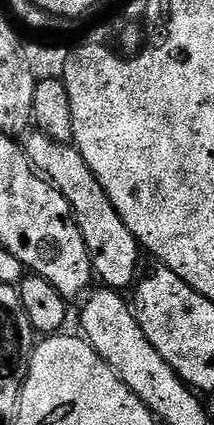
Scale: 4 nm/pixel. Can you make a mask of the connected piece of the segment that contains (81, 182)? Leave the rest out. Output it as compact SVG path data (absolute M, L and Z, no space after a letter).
M30 132L25 135L24 149L34 169L62 193L64 200L68 200L74 213L74 223L84 236L84 244L90 253L90 269L96 275L97 281L99 278L102 281L99 283L111 290L129 291L140 274L138 241L136 236L132 236L132 232L128 232L128 224L120 220L116 208L112 208L104 188L100 188L100 180L96 180L92 168L88 168L77 146L57 142L37 132Z

